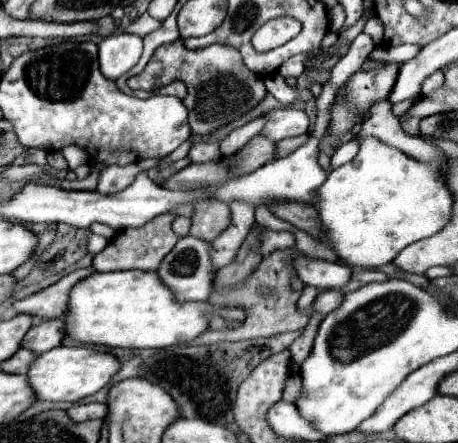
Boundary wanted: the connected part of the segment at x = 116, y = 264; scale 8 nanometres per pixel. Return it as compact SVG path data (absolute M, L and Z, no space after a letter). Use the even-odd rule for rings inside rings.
M162 214L154 220L150 220L146 226L140 228L126 228L120 230L110 242L108 246L98 252L94 256L94 268L98 272L114 272L114 270L132 270L132 268L140 268L140 270L158 270L160 262L164 260L164 256L176 246L178 236L172 232L172 222L174 222L176 214Z

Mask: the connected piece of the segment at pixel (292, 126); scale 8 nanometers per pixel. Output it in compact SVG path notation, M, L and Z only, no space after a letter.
M274 108L264 118L266 124L260 134L272 142L308 132L308 116L300 108Z

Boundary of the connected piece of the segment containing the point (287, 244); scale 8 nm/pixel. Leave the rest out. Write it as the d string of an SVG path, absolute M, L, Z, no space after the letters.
M266 230L262 232L262 256L266 256L268 252L274 252L274 250L286 250L286 248L292 248L296 244L296 238L292 232L272 232L272 230Z

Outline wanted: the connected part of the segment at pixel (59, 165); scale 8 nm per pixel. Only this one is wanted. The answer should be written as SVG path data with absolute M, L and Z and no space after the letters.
M60 150L48 152L48 164L50 164L54 170L66 170L66 168L68 168L68 164L66 164L66 160L64 160L64 156L62 156Z

